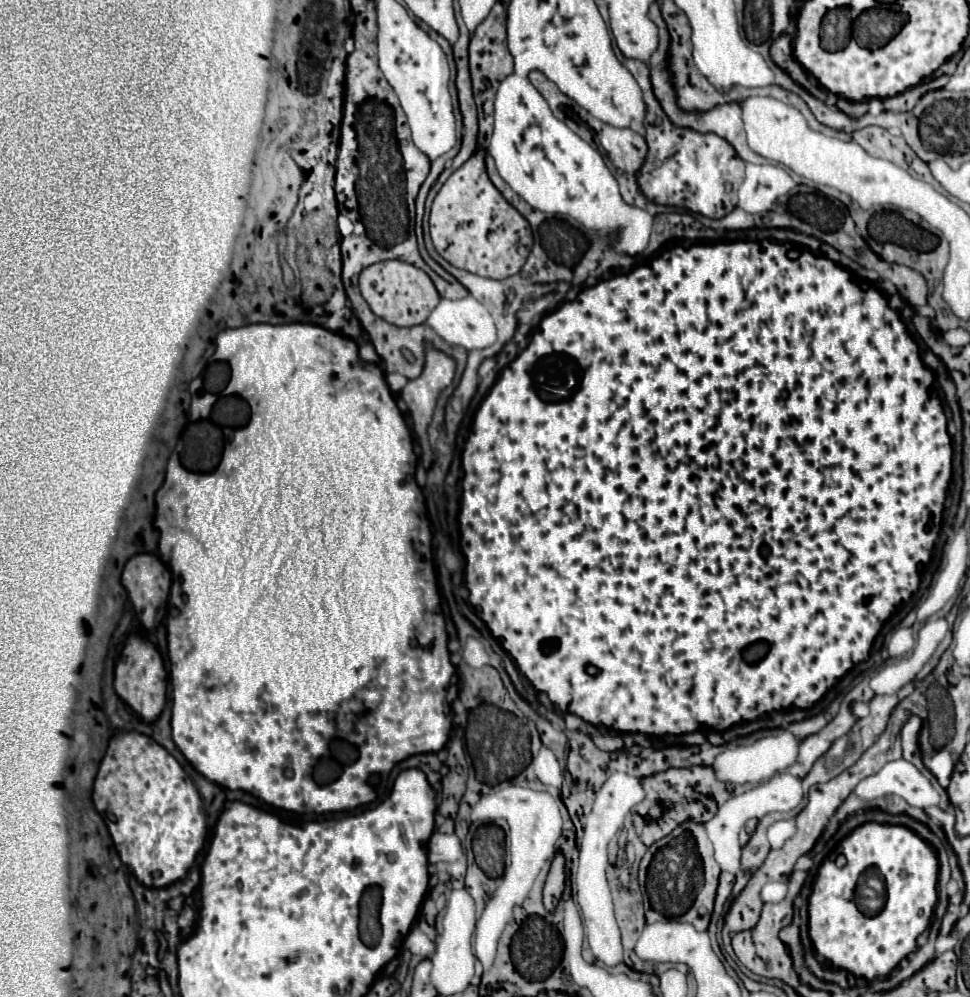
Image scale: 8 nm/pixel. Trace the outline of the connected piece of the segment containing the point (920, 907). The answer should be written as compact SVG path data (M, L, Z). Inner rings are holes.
M870 821L870 823L864 823L864 825L860 825L860 827L856 827L856 829L842 841L842 853L844 853L846 859L848 859L848 863L846 863L844 867L838 867L834 861L827 859L819 868L814 883L814 889L812 889L812 895L810 895L810 901L808 901L808 927L810 927L810 939L812 939L814 947L816 947L816 951L818 951L822 957L826 957L832 965L836 965L836 967L840 967L840 969L848 969L850 973L854 973L854 975L858 975L858 977L864 977L864 979L868 979L868 981L876 979L878 975L880 975L880 977L886 977L908 953L916 951L916 937L918 937L918 935L928 927L928 923L930 923L932 911L934 911L936 899L938 899L938 897L936 897L938 855L936 855L936 851L934 851L918 833L914 833L912 829L908 829L908 827L904 827L904 825L884 825L884 823L872 823L872 821ZM866 867L876 867L876 869L882 873L882 877L886 879L886 901L884 901L884 907L882 907L882 909L878 911L878 915L874 915L874 917L866 917L866 915L856 907L856 903L854 903L854 889L856 889L858 877L862 875L862 871L864 871Z

